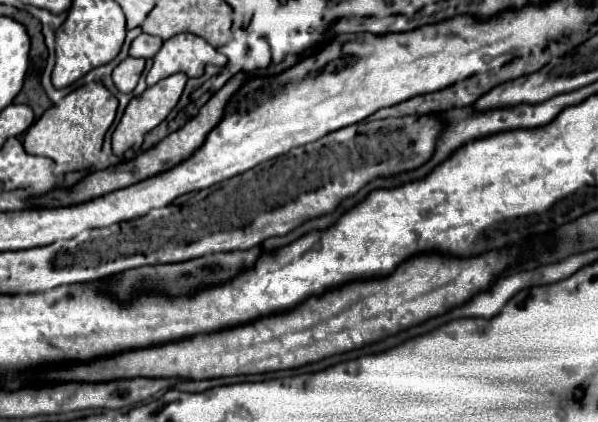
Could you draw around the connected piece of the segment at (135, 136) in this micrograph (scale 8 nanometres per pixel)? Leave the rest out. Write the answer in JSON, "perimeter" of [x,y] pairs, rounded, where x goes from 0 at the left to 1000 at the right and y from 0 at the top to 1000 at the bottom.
{"perimeter":[[[288,175],[288,180],[274,185],[274,190],[268,190],[264,199],[258,199],[254,209],[244,209],[237,218],[237,227],[217,237],[217,246],[207,261],[204,284],[197,289],[197,299],[194,299],[191,318],[187,318],[187,355],[191,355],[194,370],[204,370],[214,351],[224,346],[224,336],[234,336],[244,313],[251,313],[254,303],[261,303],[284,270],[284,261],[301,237],[301,223],[304,223],[304,213],[311,204],[311,190],[314,185],[308,175]]]}

